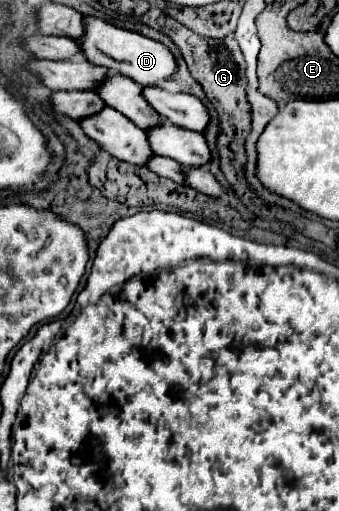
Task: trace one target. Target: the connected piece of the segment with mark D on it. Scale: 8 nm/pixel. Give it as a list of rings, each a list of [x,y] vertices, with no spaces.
[[[91,16],[85,20],[85,38],[81,50],[89,58],[89,62],[95,62],[97,66],[109,66],[111,70],[133,78],[141,86],[157,86],[177,72],[177,60],[165,44]]]

